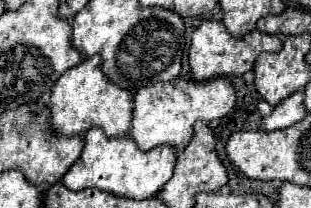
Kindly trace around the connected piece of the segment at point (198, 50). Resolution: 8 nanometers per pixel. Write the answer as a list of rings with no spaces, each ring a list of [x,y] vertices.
[[[204,20],[192,34],[192,46],[190,46],[190,68],[192,76],[198,80],[212,80],[218,76],[242,76],[244,72],[250,72],[254,68],[254,62],[258,54],[262,52],[280,52],[282,40],[278,36],[264,34],[260,30],[252,30],[240,40],[232,36],[226,26],[218,20]]]

